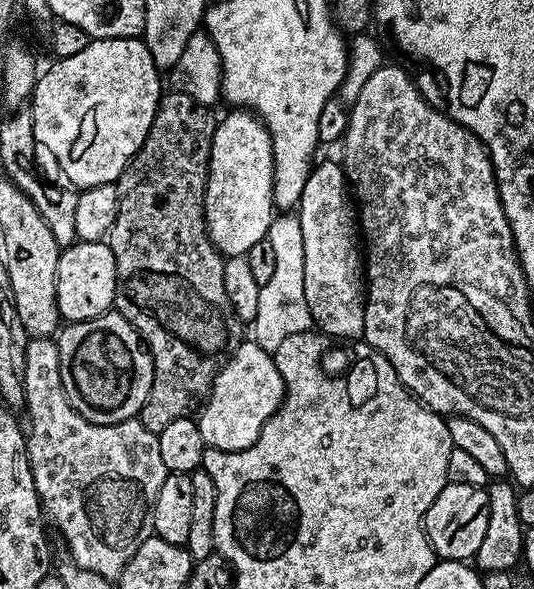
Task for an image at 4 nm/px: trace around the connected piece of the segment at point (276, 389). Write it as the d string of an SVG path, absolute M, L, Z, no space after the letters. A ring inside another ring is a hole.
M245 339L231 349L202 405L198 423L205 445L227 452L246 450L258 438L262 426L266 426L268 419L279 410L285 395L282 374L278 374L273 353L262 350L255 339Z

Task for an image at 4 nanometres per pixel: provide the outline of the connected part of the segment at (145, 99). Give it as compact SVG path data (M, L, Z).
M131 36L130 38L106 38L105 40L89 39L86 50L81 50L78 54L73 54L70 58L62 58L52 62L48 69L39 73L36 89L32 91L30 101L30 111L32 113L32 129L34 130L34 138L37 145L41 149L44 148L50 155L56 159L58 167L64 171L64 176L69 185L73 189L83 190L85 188L93 188L94 186L102 186L103 184L115 184L120 179L122 170L126 170L126 166L134 158L134 154L142 146L142 142L146 138L146 134L150 130L150 126L154 122L154 114L156 108L160 105L160 97L162 95L162 72L156 67L154 58L150 58L150 50L144 44L143 39Z

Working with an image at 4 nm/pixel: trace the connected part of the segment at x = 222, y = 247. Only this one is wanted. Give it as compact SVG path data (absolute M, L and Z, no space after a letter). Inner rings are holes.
M247 110L229 111L229 116L220 116L214 134L208 163L208 181L204 195L204 217L208 227L208 236L212 245L221 256L247 256L254 242L262 242L268 234L268 228L274 219L272 203L272 183L274 182L274 154L272 153L272 135L260 117Z

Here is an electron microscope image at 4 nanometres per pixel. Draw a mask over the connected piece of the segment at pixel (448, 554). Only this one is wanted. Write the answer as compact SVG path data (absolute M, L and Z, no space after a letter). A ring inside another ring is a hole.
M448 484L442 494L434 498L430 510L426 510L424 515L424 533L440 560L468 562L475 557L478 546L482 546L482 538L486 538L486 526L490 518L488 497L489 493L478 486Z

